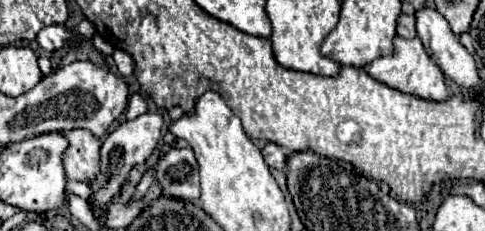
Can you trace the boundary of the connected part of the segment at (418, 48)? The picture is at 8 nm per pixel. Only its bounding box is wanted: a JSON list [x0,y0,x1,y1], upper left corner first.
[368,35,448,101]

